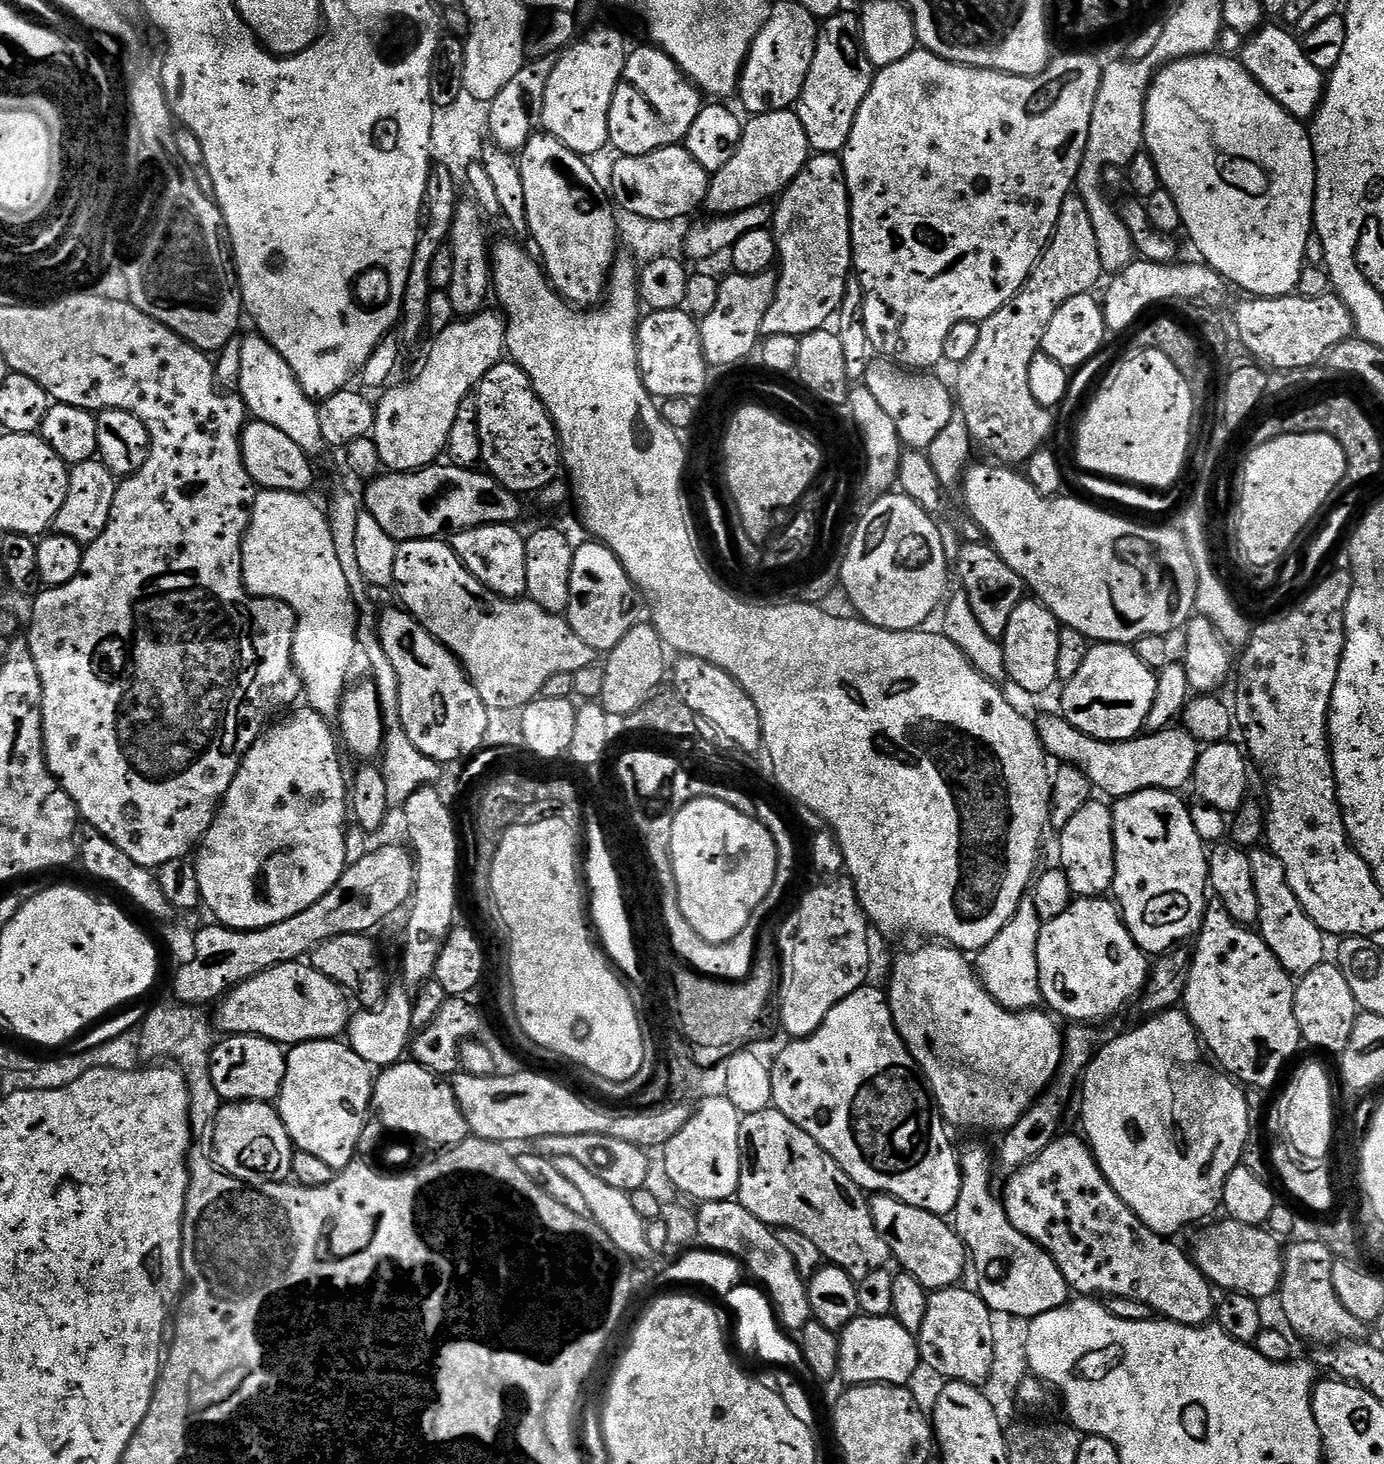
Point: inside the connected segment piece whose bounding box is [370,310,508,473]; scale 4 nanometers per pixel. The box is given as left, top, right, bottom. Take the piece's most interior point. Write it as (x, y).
(412, 423)

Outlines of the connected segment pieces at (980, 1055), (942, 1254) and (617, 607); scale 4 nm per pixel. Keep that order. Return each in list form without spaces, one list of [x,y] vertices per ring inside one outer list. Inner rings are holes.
[[[924,942],[921,944],[924,945],[921,948],[914,949],[913,952],[902,953],[892,964],[892,977],[888,980],[888,988],[886,987],[886,999],[892,1011],[894,1022],[896,1023],[896,1033],[903,1038],[909,1054],[916,1059],[916,1065],[920,1067],[920,1071],[931,1091],[935,1107],[938,1109],[941,1117],[953,1129],[955,1129],[954,1127],[981,1128],[984,1132],[1003,1134],[1016,1125],[1018,1118],[1022,1118],[1022,1114],[1028,1112],[1028,1107],[1035,1100],[1040,1099],[1042,1093],[1047,1089],[1044,1087],[1051,1080],[1053,1083],[1053,1080],[1057,1077],[1064,1057],[1064,1043],[1062,1041],[1061,1029],[1056,1029],[1055,1022],[1057,1023],[1057,1021],[1047,1011],[1044,1011],[1044,1013],[1040,1012],[1041,1010],[1013,1010],[1001,1006],[985,990],[983,984],[981,984],[980,977],[976,974],[973,961],[965,953],[961,952],[959,948],[953,948],[951,944],[945,944],[943,942]]]
[[[883,1194],[873,1195],[870,1203],[874,1226],[886,1242],[891,1259],[897,1260],[903,1271],[908,1272],[914,1278],[918,1278],[918,1282],[922,1282],[922,1286],[929,1290],[954,1288],[963,1281],[960,1279],[964,1276],[964,1267],[967,1269],[970,1264],[968,1249],[960,1241],[960,1236],[956,1233],[955,1227],[945,1217],[935,1216],[926,1210],[918,1210],[918,1206],[906,1206],[901,1200]]]
[[[588,542],[572,553],[570,566],[570,602],[566,619],[569,626],[598,654],[609,654],[638,623],[638,589],[626,574],[622,562],[605,544]]]

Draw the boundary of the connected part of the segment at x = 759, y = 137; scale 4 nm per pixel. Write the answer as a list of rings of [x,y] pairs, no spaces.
[[[795,111],[752,116],[749,121],[744,124],[742,142],[738,142],[734,158],[730,158],[730,162],[726,162],[726,166],[708,181],[703,207],[709,208],[713,217],[729,216],[750,206],[775,201],[803,170],[810,157],[806,130]]]

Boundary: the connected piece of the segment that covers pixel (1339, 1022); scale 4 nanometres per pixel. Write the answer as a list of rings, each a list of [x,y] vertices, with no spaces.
[[[1325,962],[1314,966],[1310,974],[1299,977],[1294,998],[1294,1016],[1298,1021],[1300,1039],[1305,1045],[1325,1048],[1328,1052],[1339,1054],[1344,1051],[1346,1042],[1350,1042],[1350,1030],[1358,1015],[1356,999],[1346,983],[1346,974],[1334,962]]]

